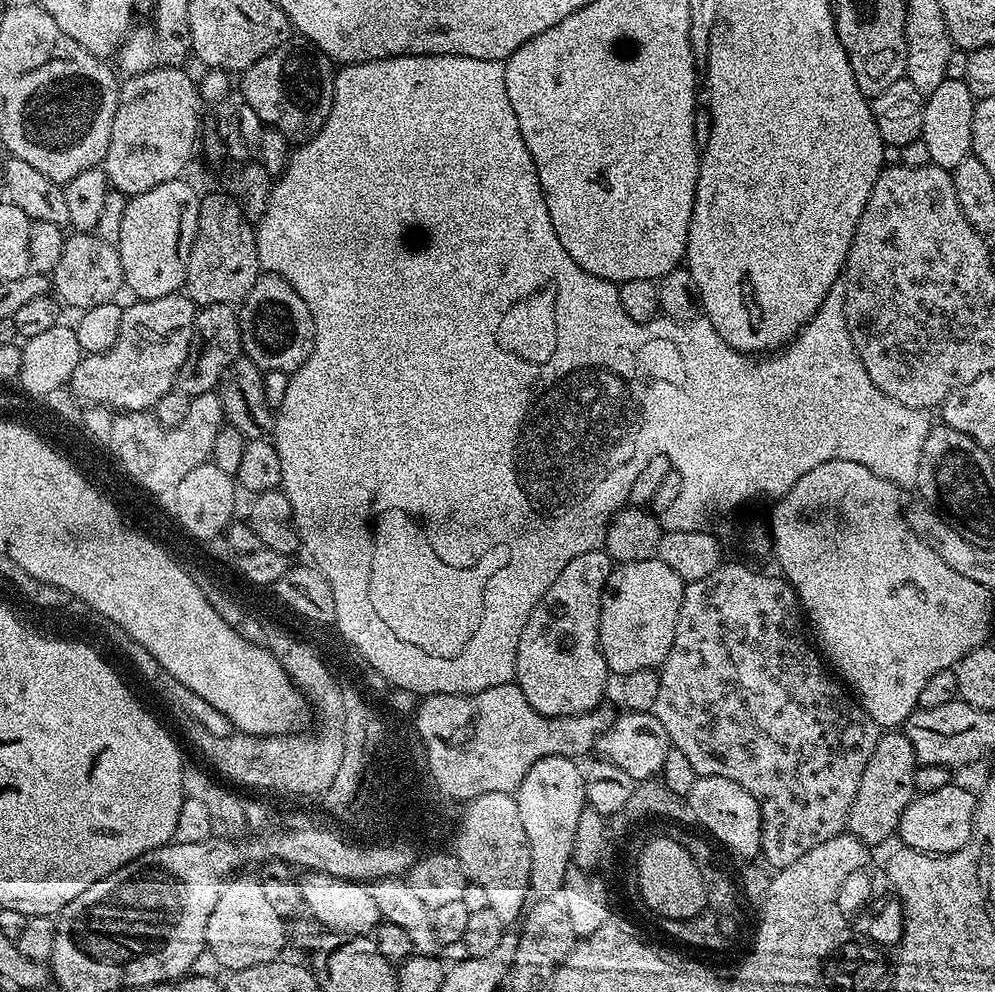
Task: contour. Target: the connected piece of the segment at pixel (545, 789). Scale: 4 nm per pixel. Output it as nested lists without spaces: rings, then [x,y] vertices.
[[[570,756],[542,758],[530,766],[526,778],[514,795],[518,802],[518,815],[526,829],[530,842],[530,882],[531,895],[536,898],[552,898],[563,889],[564,875],[570,871],[574,850],[574,830],[578,827],[578,817],[586,806],[584,774],[579,764]]]

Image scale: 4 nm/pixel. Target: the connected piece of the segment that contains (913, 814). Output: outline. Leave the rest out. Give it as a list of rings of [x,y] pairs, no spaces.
[[[953,782],[942,786],[942,790],[930,790],[929,792],[919,793],[910,802],[910,806],[906,806],[906,810],[900,819],[900,827],[898,829],[898,840],[905,848],[913,848],[915,852],[930,852],[933,854],[943,854],[946,852],[956,852],[962,846],[966,846],[966,842],[972,836],[972,823],[976,821],[977,797],[972,796],[964,788],[959,788],[959,783]]]

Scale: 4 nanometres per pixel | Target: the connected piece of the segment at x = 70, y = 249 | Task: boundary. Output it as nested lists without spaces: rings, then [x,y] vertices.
[[[76,232],[69,235],[62,246],[62,258],[50,274],[50,284],[55,295],[67,307],[69,304],[70,307],[76,308],[75,310],[113,303],[120,288],[122,292],[125,287],[119,247],[92,232]]]

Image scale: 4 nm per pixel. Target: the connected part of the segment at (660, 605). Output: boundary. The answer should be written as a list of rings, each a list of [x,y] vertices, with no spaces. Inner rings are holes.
[[[655,558],[617,563],[613,567],[600,603],[600,653],[604,655],[609,673],[616,675],[617,672],[617,677],[623,678],[626,674],[634,674],[634,670],[659,669],[674,642],[674,626],[678,622],[685,583],[666,562]]]

